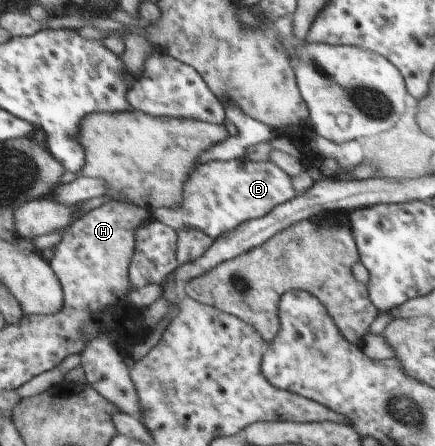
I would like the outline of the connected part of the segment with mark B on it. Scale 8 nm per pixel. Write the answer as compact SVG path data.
M242 157L227 161L210 160L195 165L182 191L182 202L174 209L153 209L151 217L172 229L199 229L212 239L233 230L240 222L258 219L274 206L295 196L292 178L268 161L254 162Z

